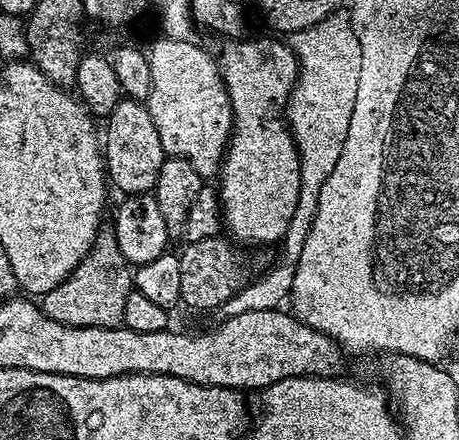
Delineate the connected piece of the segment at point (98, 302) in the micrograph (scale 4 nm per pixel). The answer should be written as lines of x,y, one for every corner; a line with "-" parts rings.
101,227
86,259
58,287
42,297
44,314
58,323
74,327
102,327
119,329
124,324
123,309
126,295
134,292
134,269
118,251
118,239
110,227

